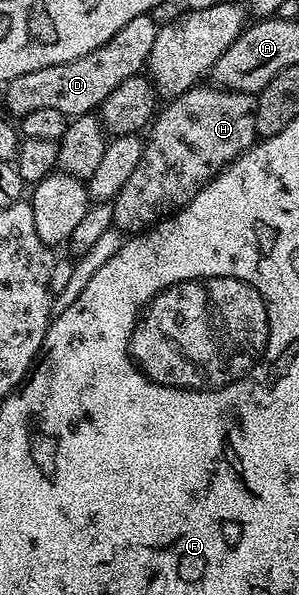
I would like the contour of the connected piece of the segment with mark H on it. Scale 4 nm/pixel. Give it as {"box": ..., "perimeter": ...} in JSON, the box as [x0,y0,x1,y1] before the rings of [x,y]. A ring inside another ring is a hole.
{"box":[113,87,256,234],"perimeter":[[[203,87],[190,88],[154,117],[141,162],[137,162],[137,170],[129,174],[113,201],[114,227],[120,232],[138,234],[180,212],[214,176],[256,143],[256,97],[250,92]]]}

